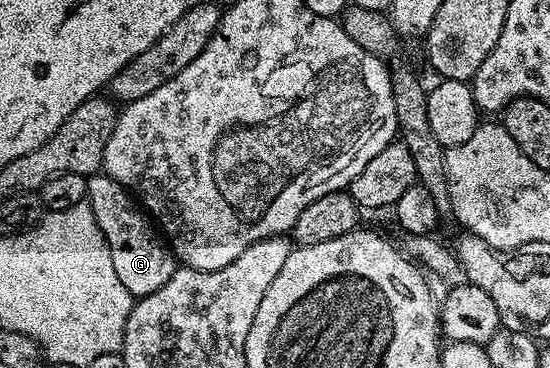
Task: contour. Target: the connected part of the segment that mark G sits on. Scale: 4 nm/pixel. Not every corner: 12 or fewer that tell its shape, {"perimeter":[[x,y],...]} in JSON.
{"perimeter":[[110,176],[86,181],[85,203],[112,267],[136,298],[178,267],[153,219]]}

